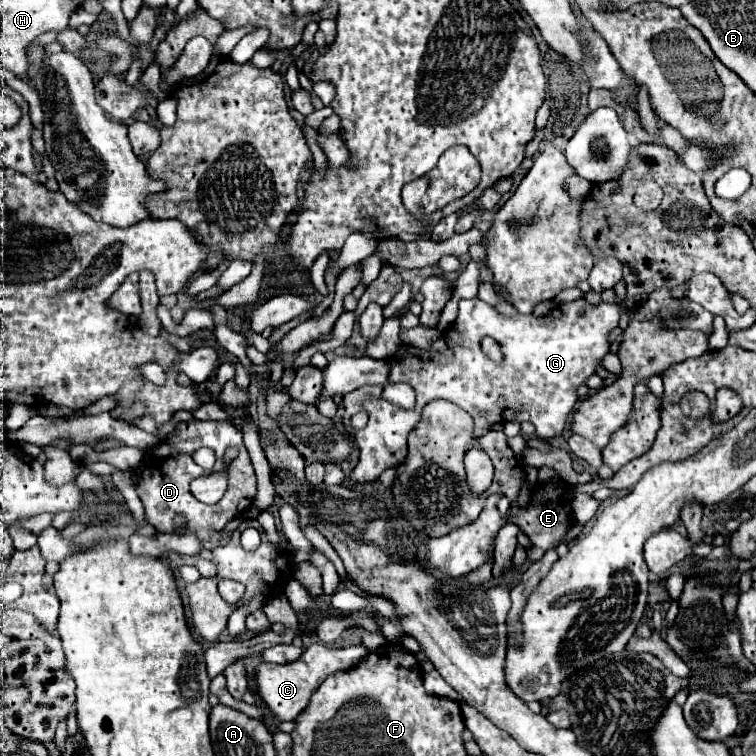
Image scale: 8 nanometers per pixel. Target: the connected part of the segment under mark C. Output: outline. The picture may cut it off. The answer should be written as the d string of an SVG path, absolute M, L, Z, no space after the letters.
M314 643L294 663L288 663L288 665L260 663L260 667L256 671L258 693L276 719L292 721L300 715L300 711L304 711L308 707L310 695L316 691L316 687L318 687L318 683L322 683L322 679L326 679L334 671L342 671L344 667L354 667L354 663L358 663L358 659L362 659L366 655L366 651L368 649L362 645L332 649L332 647L326 647L322 643Z

